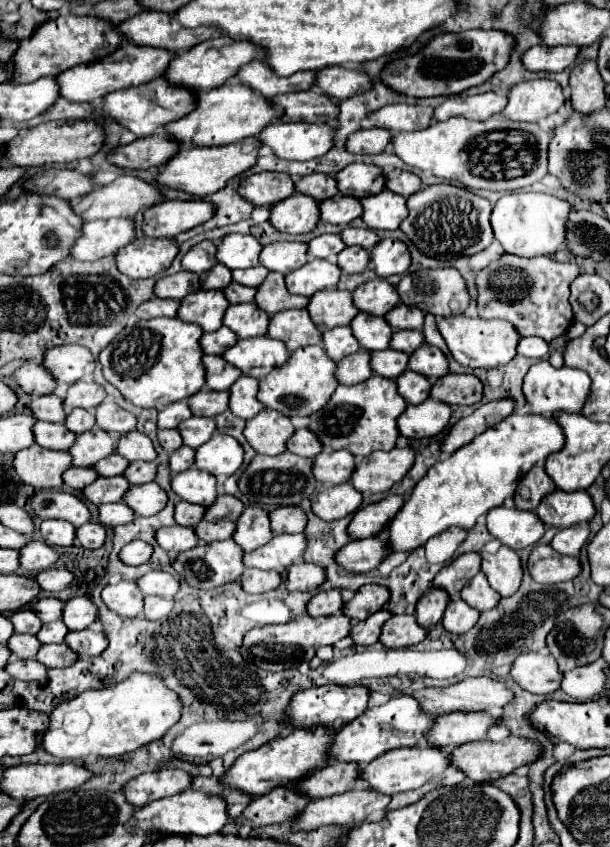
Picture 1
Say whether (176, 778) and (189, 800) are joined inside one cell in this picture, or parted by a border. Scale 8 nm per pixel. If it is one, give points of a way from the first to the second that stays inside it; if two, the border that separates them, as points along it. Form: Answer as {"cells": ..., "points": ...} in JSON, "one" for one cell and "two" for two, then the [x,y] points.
{"cells":"two","points":[[137,809],[145,807],[149,802],[183,793],[186,789],[191,788]]}

